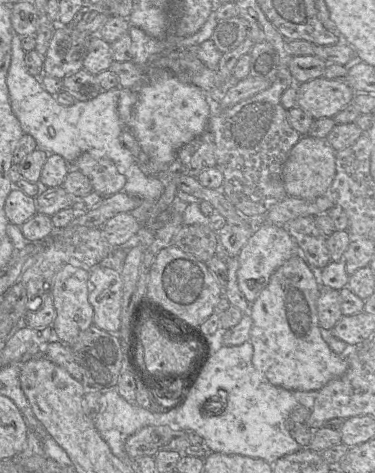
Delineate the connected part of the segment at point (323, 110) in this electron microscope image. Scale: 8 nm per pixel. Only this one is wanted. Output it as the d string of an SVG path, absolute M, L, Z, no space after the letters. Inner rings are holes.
M314 78L297 85L296 106L314 120L333 118L354 98L355 92L344 80Z

